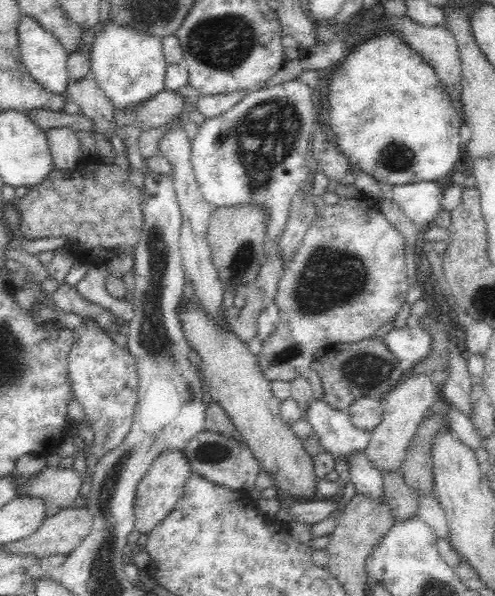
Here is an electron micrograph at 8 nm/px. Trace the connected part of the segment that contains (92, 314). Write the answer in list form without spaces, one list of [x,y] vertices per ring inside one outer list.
[[[61,284],[51,297],[54,304],[67,313],[74,313],[85,320],[96,320],[101,327],[107,328],[110,332],[117,332],[120,329],[113,324],[115,317],[111,315],[111,311],[83,298],[75,285]]]

